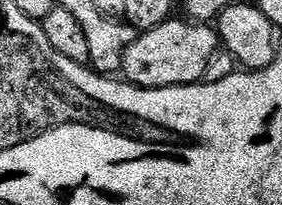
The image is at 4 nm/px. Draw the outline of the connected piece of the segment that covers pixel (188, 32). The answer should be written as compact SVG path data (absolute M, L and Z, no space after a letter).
M170 17L163 25L150 31L142 31L127 49L121 71L124 78L135 87L163 89L186 87L188 83L202 82L207 73L207 61L215 57L219 49L217 32L212 26L188 18Z

